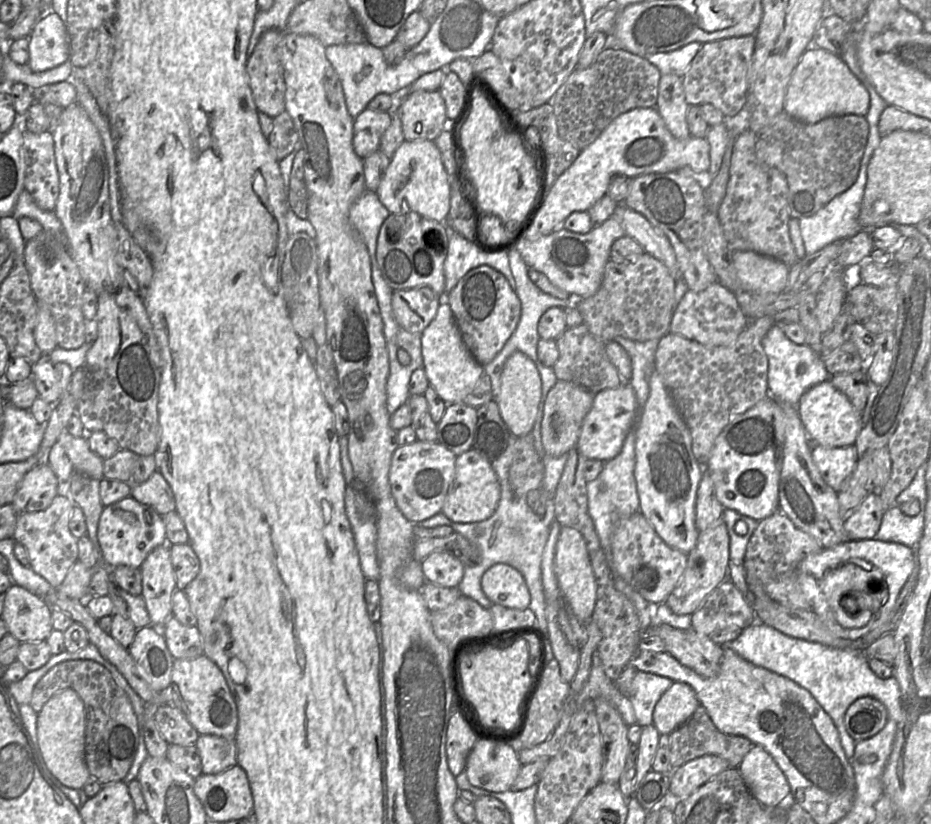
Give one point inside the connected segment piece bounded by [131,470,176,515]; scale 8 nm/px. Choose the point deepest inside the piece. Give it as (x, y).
(156, 493)

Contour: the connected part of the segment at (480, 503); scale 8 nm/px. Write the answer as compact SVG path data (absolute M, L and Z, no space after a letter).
M472 449L458 455L454 479L447 492L441 513L455 523L481 522L493 515L499 500L500 485L491 462Z

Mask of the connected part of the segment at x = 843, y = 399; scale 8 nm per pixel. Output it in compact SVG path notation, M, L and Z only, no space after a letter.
M830 379L806 391L796 406L807 435L825 447L846 447L855 444L861 431L861 415L845 394L837 390Z

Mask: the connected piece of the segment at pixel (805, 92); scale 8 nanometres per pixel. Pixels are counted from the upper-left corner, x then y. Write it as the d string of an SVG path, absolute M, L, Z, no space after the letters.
M824 49L804 52L792 75L784 99L784 111L788 115L806 123L817 123L832 116L866 116L869 108L869 92L839 55Z

